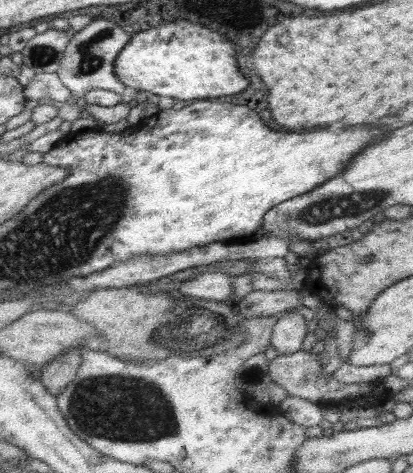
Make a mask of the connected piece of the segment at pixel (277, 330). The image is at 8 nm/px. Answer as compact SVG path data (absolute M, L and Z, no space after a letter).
M293 311L283 313L271 328L270 346L277 354L293 354L301 350L301 341L311 324L301 314Z

